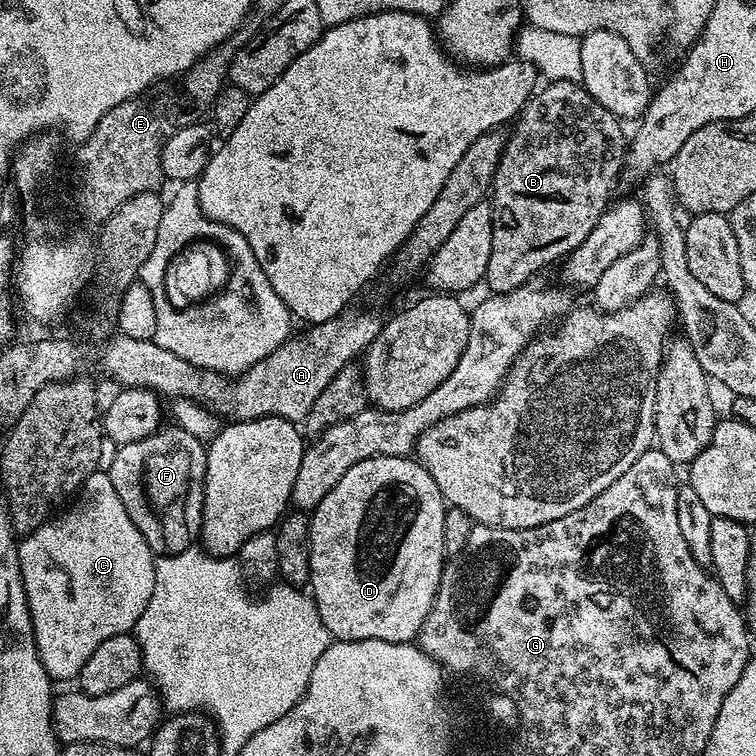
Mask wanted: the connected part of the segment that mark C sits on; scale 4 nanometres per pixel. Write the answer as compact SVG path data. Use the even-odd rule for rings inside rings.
M104 470L92 472L90 478L86 478L86 482L80 487L78 495L63 511L45 520L40 527L27 533L19 541L18 562L20 563L22 582L26 590L26 602L34 626L34 638L38 646L40 661L45 670L48 671L49 676L56 682L60 682L60 680L75 681L80 675L82 666L86 666L90 654L94 654L94 650L98 650L98 646L102 646L102 642L106 642L106 638L131 633L135 629L138 618L142 618L142 610L146 610L146 602L150 602L150 594L154 594L154 574L156 573L154 554L150 550L146 538L142 538L138 526L134 526L134 522L130 522L130 514L126 514L126 506L122 506L122 498L118 498L118 490L114 490L114 482L110 482L107 471Z

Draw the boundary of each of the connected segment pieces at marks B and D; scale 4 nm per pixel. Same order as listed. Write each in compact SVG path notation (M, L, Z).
M554 80L548 83L545 83L543 87L539 89L529 100L524 103L524 109L520 112L520 115L516 117L514 121L514 127L516 129L511 129L508 132L508 141L506 142L506 146L502 150L502 158L498 162L498 170L496 171L496 176L492 179L492 187L490 189L490 203L492 206L492 214L493 214L493 242L491 243L491 253L490 253L490 262L489 266L486 268L484 280L486 281L486 285L488 284L487 291L489 293L495 294L498 292L513 292L515 288L521 288L524 284L529 283L533 279L532 276L535 272L540 272L543 270L547 264L552 264L555 262L563 261L564 257L568 255L568 253L573 252L578 246L582 246L582 242L586 242L586 238L590 234L590 230L594 230L596 228L596 223L598 222L598 218L601 214L603 214L605 208L608 207L610 201L613 199L612 196L612 187L616 184L616 179L619 178L620 172L622 176L622 169L626 164L626 132L624 136L624 128L625 125L622 123L619 116L615 116L613 112L610 110L606 110L606 106L602 106L597 102L594 97L585 90L583 83L577 82L575 80Z
M371 456L350 466L350 470L342 474L338 486L334 486L334 490L330 490L330 494L326 494L326 498L322 498L322 502L318 502L318 506L311 509L310 595L316 601L318 614L333 638L336 640L381 640L382 642L407 644L419 637L420 628L426 622L434 606L436 591L440 588L440 579L444 573L446 553L443 542L443 520L445 511L446 501L438 490L434 478L430 478L430 474L419 460L406 456Z

